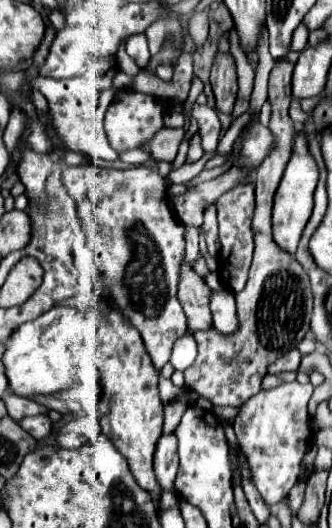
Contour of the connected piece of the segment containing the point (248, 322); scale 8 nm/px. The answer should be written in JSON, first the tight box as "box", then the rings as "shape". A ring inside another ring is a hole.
{"box":[185,58,313,406],"shape":[[[287,58],[275,60],[269,78],[269,102],[273,104],[273,116],[269,128],[273,130],[277,142],[273,152],[267,160],[257,168],[255,176],[255,216],[253,216],[253,230],[255,230],[255,256],[249,270],[247,286],[235,294],[237,300],[237,314],[239,314],[239,330],[235,334],[219,334],[215,328],[207,332],[195,332],[199,344],[197,360],[185,370],[187,388],[195,390],[199,396],[209,398],[215,406],[243,406],[245,400],[255,396],[261,390],[261,380],[267,374],[267,366],[283,356],[285,352],[293,350],[299,340],[309,330],[311,310],[313,310],[313,296],[309,286],[309,276],[301,268],[301,264],[285,252],[277,248],[273,234],[271,234],[271,208],[273,196],[291,156],[291,144],[295,136],[295,124],[289,118],[289,104],[291,96],[291,74],[295,64]]]}

